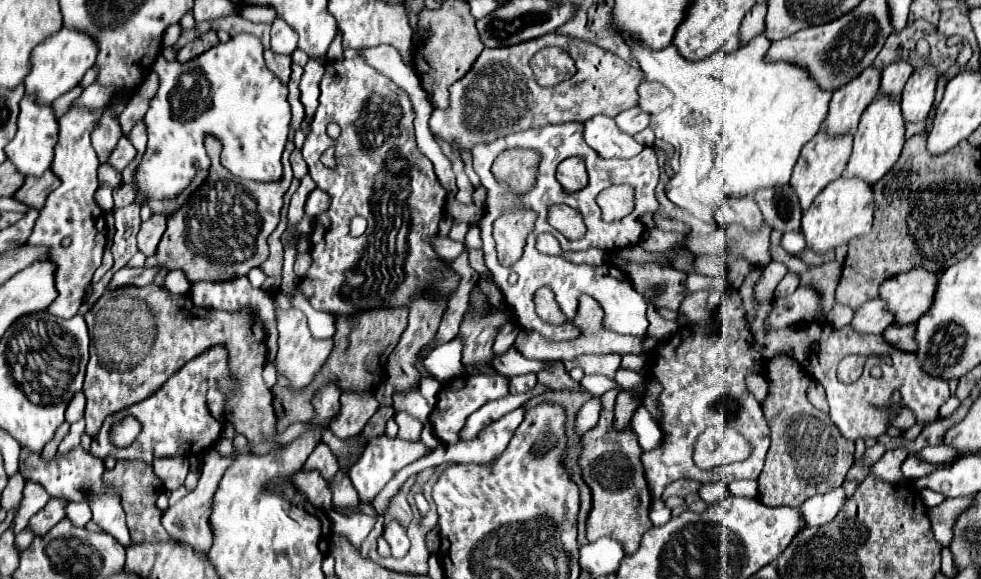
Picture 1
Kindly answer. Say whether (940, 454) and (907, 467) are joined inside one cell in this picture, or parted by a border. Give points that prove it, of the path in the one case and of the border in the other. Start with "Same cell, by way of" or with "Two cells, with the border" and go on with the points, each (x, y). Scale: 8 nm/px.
Two cells, with the border (918, 454), (918, 456), (920, 456), (920, 458), (922, 460), (925, 460), (927, 463), (945, 464), (946, 462), (950, 462), (950, 464)

